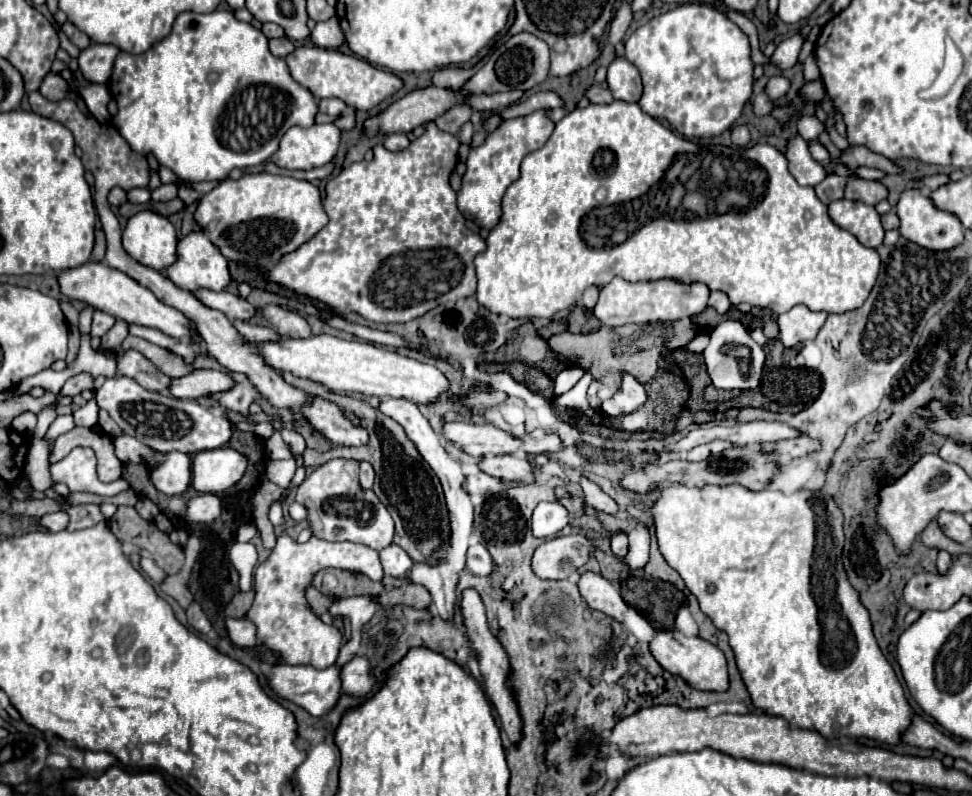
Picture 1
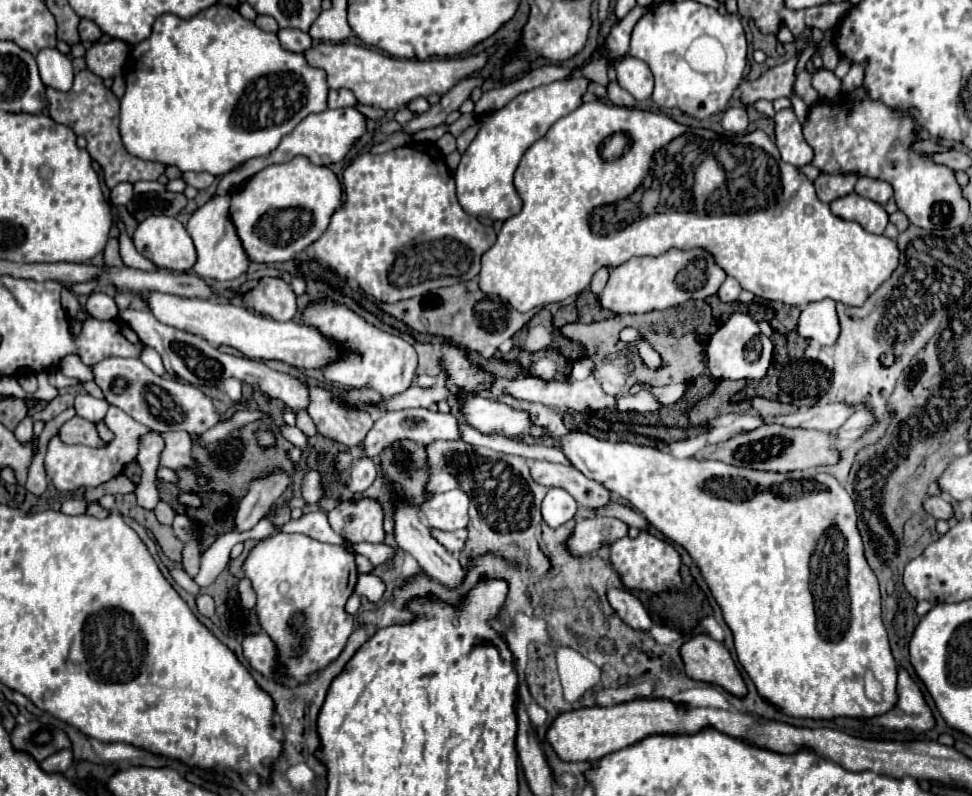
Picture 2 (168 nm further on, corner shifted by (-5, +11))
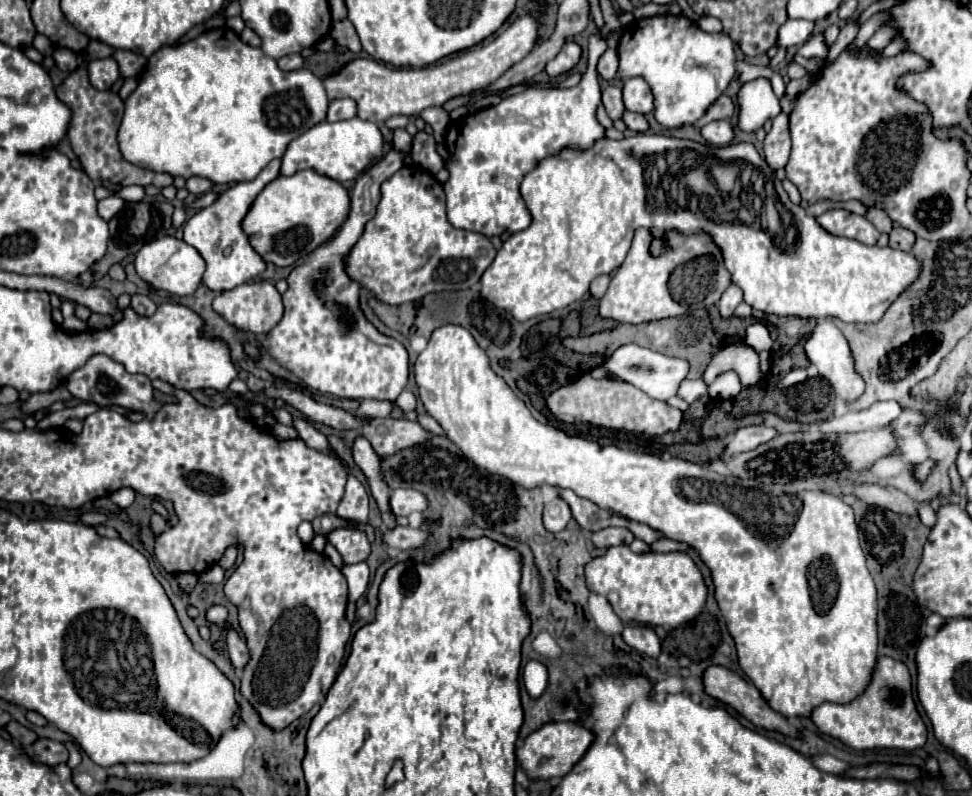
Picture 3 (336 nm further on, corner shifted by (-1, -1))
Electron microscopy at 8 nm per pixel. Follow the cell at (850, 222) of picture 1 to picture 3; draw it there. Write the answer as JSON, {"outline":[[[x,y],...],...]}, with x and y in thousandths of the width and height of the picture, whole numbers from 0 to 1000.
{"outline":[[[858,263],[858,265],[846,268],[842,273],[842,280],[856,295],[874,298],[889,308],[901,308],[901,303],[905,298],[905,290],[891,273],[872,268],[868,263]]]}

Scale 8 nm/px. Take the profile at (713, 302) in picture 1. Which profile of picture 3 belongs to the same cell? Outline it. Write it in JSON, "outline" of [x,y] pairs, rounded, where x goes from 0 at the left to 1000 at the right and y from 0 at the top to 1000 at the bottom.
{"outline":[[[751,358],[751,361],[743,368],[743,373],[741,373],[741,378],[739,378],[741,396],[743,396],[743,398],[753,398],[755,388],[759,386],[759,381],[763,381],[763,363],[761,363],[759,358]]]}

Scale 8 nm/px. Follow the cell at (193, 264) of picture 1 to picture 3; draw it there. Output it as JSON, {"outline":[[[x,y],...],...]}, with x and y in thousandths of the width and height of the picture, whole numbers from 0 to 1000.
{"outline":[[[280,200],[267,215],[267,220],[263,225],[253,227],[253,230],[243,230],[241,235],[233,237],[216,260],[206,263],[200,273],[195,273],[189,280],[189,303],[193,308],[198,308],[212,328],[212,343],[208,348],[208,356],[216,366],[220,366],[220,368],[237,366],[237,363],[261,351],[263,345],[267,345],[274,338],[274,330],[270,330],[270,325],[265,325],[265,320],[261,320],[261,313],[257,310],[247,280],[249,280],[253,265],[257,263],[257,255],[263,250],[263,245],[280,225],[286,222],[286,210],[288,210],[288,200]]]}

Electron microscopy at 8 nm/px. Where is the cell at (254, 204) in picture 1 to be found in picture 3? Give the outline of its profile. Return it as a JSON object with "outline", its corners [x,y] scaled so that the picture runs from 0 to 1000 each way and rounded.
{"outline":[[[307,215],[298,222],[284,222],[263,247],[255,263],[249,288],[257,293],[259,313],[284,335],[298,335],[309,323],[319,320],[325,310],[337,303],[344,290],[356,278],[360,268],[358,240],[344,225],[327,220],[325,215]]]}

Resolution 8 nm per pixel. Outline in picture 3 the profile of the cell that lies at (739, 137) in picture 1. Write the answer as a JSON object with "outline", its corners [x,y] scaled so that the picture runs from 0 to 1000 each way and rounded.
{"outline":[[[747,149],[745,152],[733,152],[733,155],[722,160],[722,170],[728,180],[745,185],[745,182],[751,182],[755,177],[755,160]]]}

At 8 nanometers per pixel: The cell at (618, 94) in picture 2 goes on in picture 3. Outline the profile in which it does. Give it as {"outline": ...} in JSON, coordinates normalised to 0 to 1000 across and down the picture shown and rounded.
{"outline":[[[644,139],[642,142],[642,155],[644,155],[644,160],[648,162],[648,165],[654,165],[654,167],[658,167],[658,165],[665,165],[669,157],[667,157],[667,152],[663,149],[663,144],[658,144],[658,142],[650,142],[650,139]]]}

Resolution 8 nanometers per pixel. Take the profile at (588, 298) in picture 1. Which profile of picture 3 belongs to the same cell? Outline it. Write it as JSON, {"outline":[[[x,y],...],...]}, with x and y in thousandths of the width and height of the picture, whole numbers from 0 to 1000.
{"outline":[[[617,345],[617,348],[613,348],[613,351],[607,356],[607,371],[609,371],[611,376],[617,376],[617,373],[623,368],[626,356],[628,356],[628,345]]]}

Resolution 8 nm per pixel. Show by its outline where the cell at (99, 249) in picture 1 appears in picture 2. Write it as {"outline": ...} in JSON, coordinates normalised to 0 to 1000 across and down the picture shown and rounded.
{"outline":[[[113,300],[107,313],[107,330],[111,333],[126,333],[126,323],[121,315],[121,300]]]}

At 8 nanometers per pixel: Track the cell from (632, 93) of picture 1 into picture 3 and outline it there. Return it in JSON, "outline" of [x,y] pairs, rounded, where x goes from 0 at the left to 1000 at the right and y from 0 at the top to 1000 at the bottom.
{"outline":[[[660,97],[644,99],[642,107],[640,107],[640,117],[642,117],[642,132],[644,132],[646,139],[665,144],[673,137],[671,114],[669,114],[667,104]]]}

